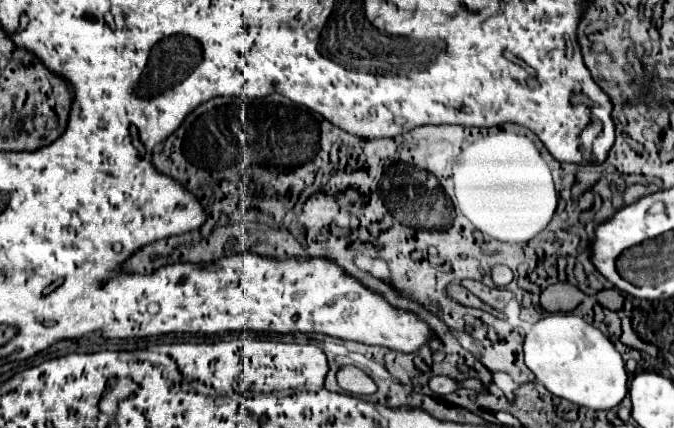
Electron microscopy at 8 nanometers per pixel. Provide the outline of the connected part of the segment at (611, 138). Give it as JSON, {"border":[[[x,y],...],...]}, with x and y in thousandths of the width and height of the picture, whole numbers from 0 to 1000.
{"border":[[[904,243],[904,271],[895,271],[892,285],[895,285],[895,308],[892,318],[880,332],[880,364],[883,364],[883,379],[898,379],[901,364],[904,364],[904,350],[907,341],[912,336],[912,290],[907,280],[907,243]]]}

